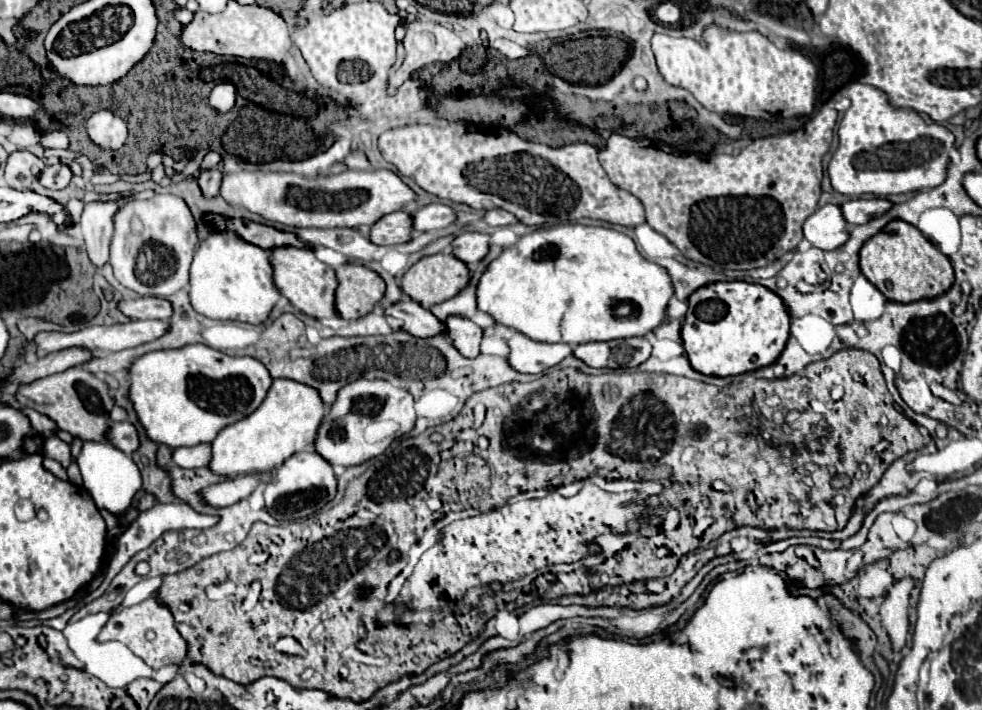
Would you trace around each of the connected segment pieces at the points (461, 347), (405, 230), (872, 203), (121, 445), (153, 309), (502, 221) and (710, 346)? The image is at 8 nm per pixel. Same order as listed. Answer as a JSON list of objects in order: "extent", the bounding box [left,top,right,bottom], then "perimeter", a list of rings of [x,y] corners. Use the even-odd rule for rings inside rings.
[{"extent":[443,317,483,357],"perimeter":[[[447,317],[445,321],[447,331],[443,333],[445,337],[451,339],[453,347],[463,355],[463,357],[475,357],[479,355],[479,343],[483,337],[483,329],[471,323],[465,317]]]},{"extent":[369,211,411,245],"perimeter":[[[395,211],[391,215],[383,215],[375,225],[371,225],[369,239],[375,245],[393,245],[409,241],[411,231],[411,215],[403,211]]]},{"extent":[841,199,891,225],"perimeter":[[[851,199],[841,205],[841,211],[847,223],[859,225],[883,215],[885,211],[889,211],[889,207],[891,203],[885,199]]]},{"extent":[105,421,139,455],"perimeter":[[[121,421],[121,423],[109,423],[107,427],[107,435],[105,439],[115,445],[117,449],[121,449],[123,453],[131,455],[137,447],[139,447],[139,439],[137,439],[137,431],[131,423]]]},{"extent":[119,297,171,321],"perimeter":[[[137,297],[137,299],[121,299],[119,311],[129,319],[161,319],[167,321],[171,317],[171,303],[159,297]]]},{"extent":[483,209,517,225],"perimeter":[[[501,209],[485,211],[483,221],[485,221],[485,223],[489,223],[489,225],[513,225],[513,223],[517,223],[517,219],[515,219],[511,213],[501,211]]]},{"extent":[681,281,789,377],"perimeter":[[[717,281],[699,287],[693,291],[687,299],[687,315],[681,325],[681,339],[683,349],[687,353],[687,359],[691,367],[703,375],[715,375],[715,377],[727,377],[727,375],[739,375],[749,373],[759,367],[771,365],[781,355],[787,337],[789,337],[789,315],[783,305],[783,301],[757,283],[745,283],[745,281]]]}]

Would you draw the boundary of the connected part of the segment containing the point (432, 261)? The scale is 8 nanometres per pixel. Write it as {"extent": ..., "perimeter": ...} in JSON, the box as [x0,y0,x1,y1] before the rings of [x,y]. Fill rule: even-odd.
{"extent":[401,253,469,307],"perimeter":[[[435,253],[411,265],[403,279],[401,291],[423,307],[443,303],[457,295],[469,281],[465,263],[449,253]]]}

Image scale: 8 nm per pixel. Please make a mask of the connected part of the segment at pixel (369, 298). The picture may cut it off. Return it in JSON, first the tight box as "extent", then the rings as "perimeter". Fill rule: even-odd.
{"extent":[335,263,385,319],"perimeter":[[[345,263],[335,269],[335,275],[339,283],[335,289],[335,311],[343,319],[367,315],[385,293],[383,279],[363,265]]]}

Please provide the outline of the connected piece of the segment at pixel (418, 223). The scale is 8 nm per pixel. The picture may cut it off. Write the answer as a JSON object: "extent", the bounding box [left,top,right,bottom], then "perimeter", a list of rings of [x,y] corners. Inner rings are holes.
{"extent":[413,203,455,231],"perimeter":[[[441,203],[425,205],[425,207],[417,209],[413,215],[415,215],[415,227],[413,227],[415,231],[431,231],[431,229],[447,227],[455,219],[453,211]]]}

